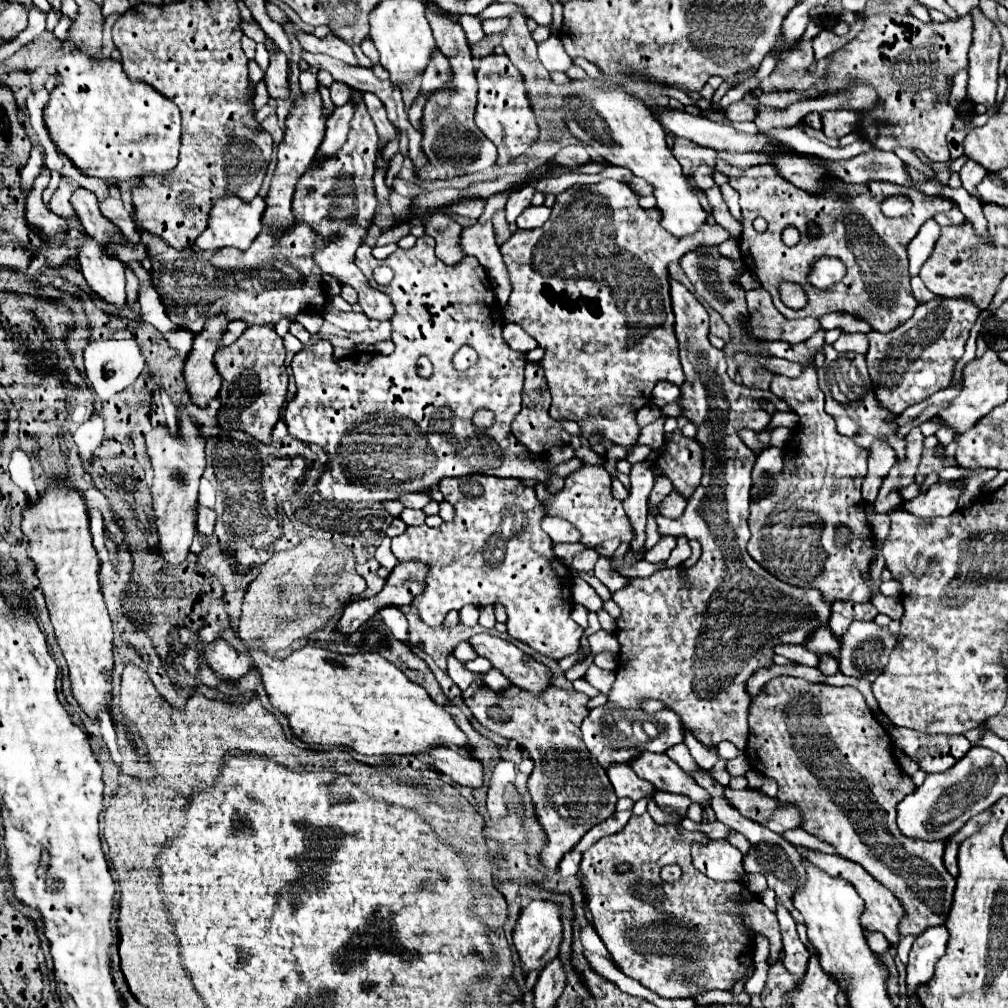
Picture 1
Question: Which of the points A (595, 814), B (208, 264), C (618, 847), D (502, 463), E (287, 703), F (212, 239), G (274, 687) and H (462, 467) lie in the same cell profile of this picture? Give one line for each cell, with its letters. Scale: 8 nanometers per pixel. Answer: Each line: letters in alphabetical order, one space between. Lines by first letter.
A
B
C
D H
E G
F

